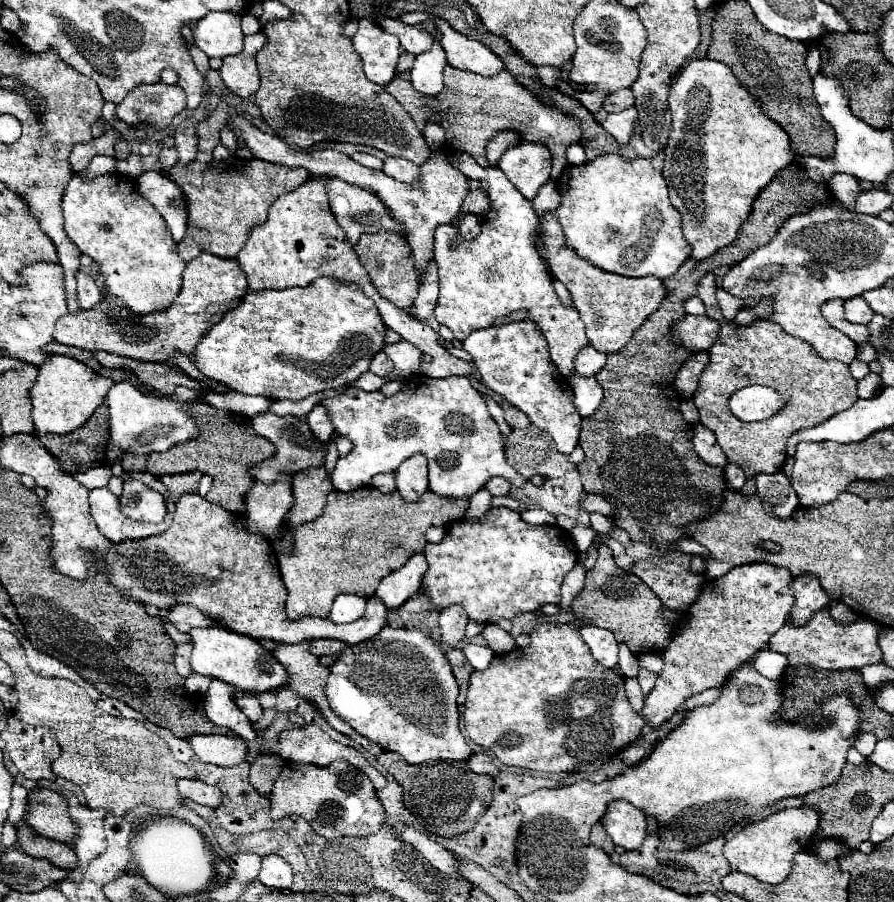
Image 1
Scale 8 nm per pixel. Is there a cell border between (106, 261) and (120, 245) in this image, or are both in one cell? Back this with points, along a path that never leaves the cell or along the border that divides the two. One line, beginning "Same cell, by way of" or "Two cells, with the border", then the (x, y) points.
Same cell, by way of (112, 255)

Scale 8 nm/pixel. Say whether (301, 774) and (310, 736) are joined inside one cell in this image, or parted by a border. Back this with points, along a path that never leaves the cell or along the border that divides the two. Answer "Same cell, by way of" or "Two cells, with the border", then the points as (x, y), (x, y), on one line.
Two cells, with the border (286, 762), (306, 763), (317, 767), (328, 767), (333, 761), (347, 762), (350, 763), (350, 766), (356, 767), (365, 773), (369, 779)

